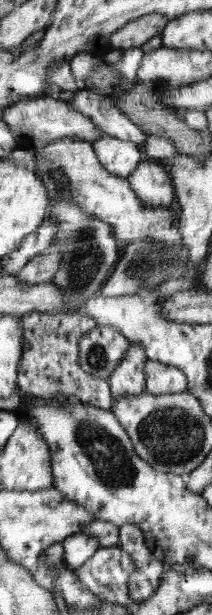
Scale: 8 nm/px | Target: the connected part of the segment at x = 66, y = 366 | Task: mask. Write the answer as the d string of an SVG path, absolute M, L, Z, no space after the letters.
M40 312L27 313L21 317L26 343L18 373L19 392L41 398L50 395L71 395L73 399L83 404L111 410L114 398L108 381L85 373L78 365L79 340L96 326L95 320L79 314L41 314Z

